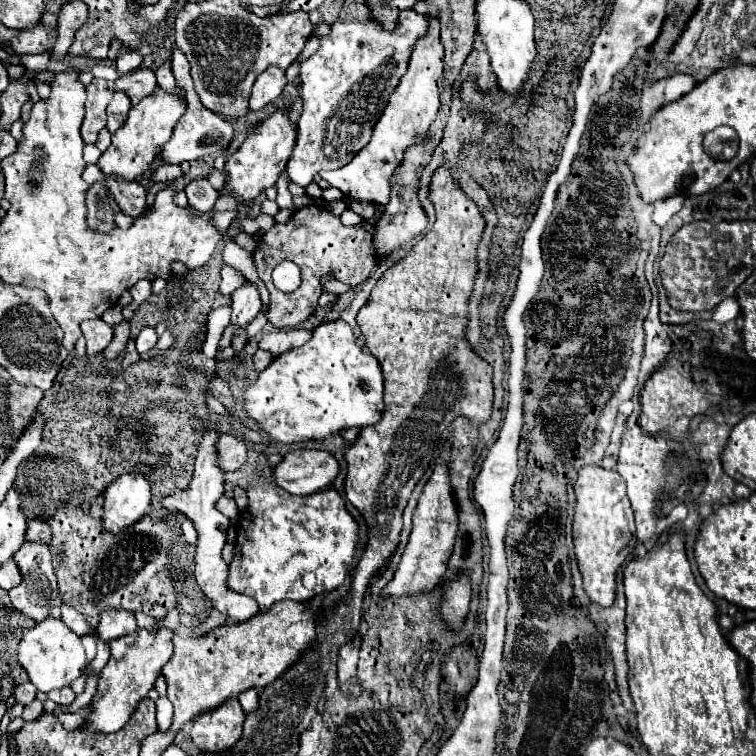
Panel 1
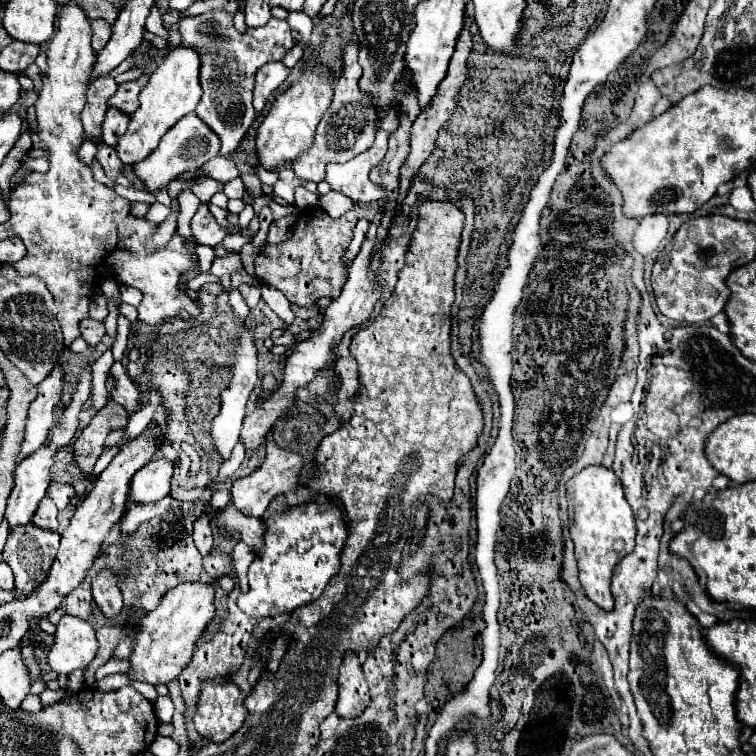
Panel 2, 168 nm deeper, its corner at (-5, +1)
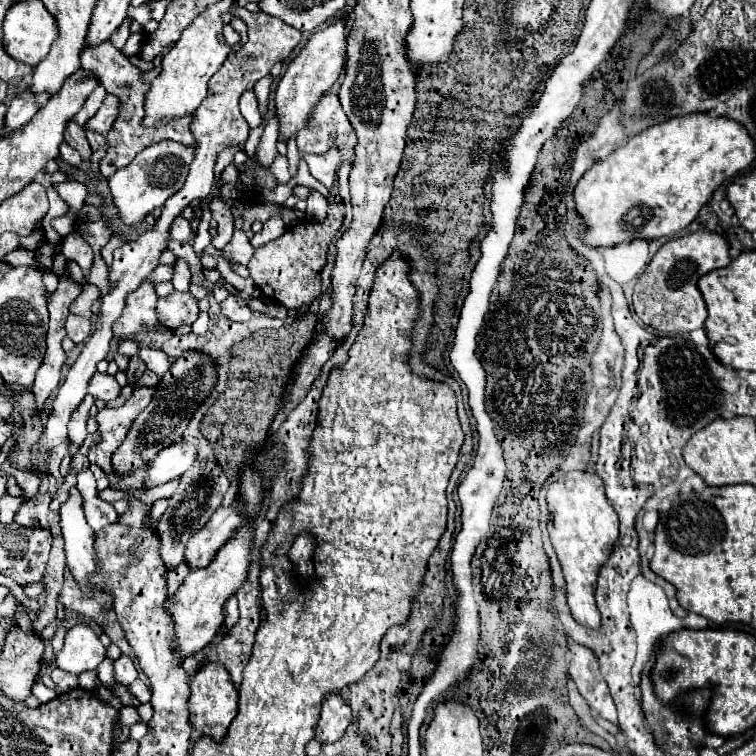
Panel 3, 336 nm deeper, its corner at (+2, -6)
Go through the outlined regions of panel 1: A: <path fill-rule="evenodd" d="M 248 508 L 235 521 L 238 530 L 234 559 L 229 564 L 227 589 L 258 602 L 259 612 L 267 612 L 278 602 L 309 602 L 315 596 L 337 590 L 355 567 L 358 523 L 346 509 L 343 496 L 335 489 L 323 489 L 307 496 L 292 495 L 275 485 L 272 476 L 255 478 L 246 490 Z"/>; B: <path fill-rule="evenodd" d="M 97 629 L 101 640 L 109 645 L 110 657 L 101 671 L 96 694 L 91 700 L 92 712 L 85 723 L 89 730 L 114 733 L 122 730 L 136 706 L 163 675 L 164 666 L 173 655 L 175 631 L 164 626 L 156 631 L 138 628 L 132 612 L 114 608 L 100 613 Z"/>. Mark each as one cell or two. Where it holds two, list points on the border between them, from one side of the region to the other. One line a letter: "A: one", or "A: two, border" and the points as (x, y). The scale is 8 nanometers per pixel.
A: one
B: two, border (137, 627), (135, 630), (107, 641)

